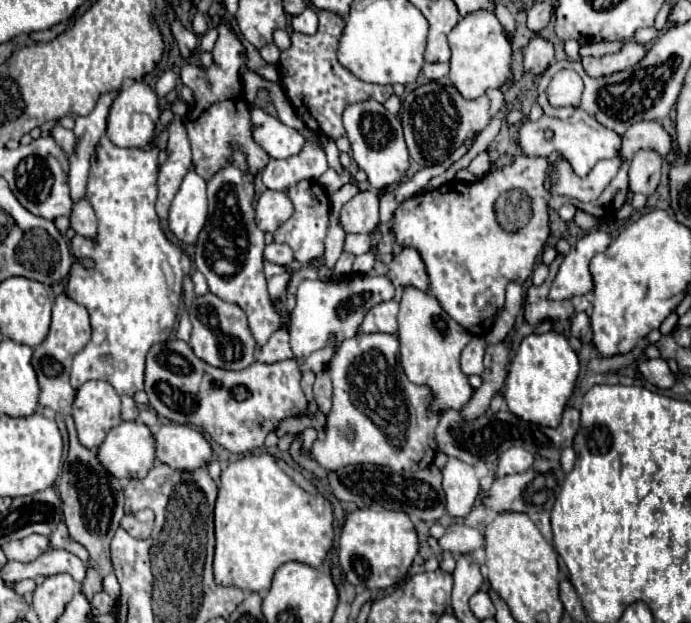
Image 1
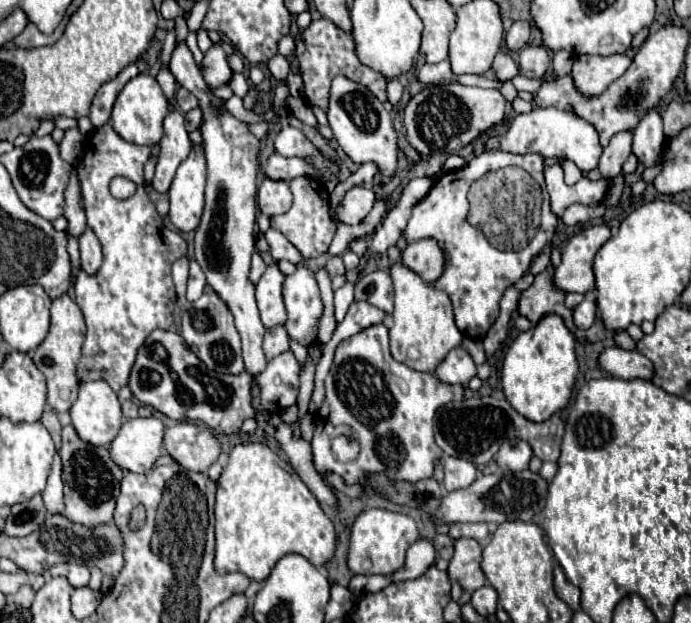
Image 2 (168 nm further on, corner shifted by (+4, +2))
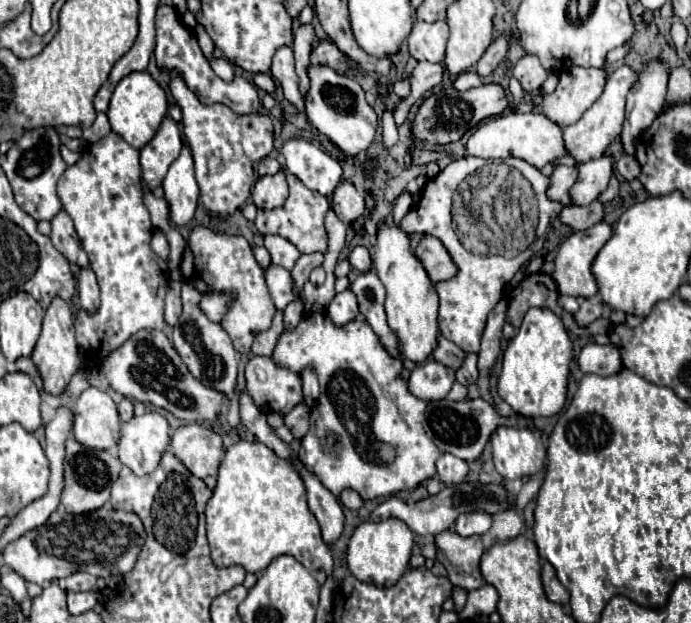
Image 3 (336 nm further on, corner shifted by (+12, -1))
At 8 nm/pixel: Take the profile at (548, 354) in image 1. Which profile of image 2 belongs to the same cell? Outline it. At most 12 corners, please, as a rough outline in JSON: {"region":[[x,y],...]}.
{"region":[[544,316],[506,352],[502,390],[532,422],[572,396],[576,340]]}

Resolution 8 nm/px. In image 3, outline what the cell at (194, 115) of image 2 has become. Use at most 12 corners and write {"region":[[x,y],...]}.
{"region":[[188,145],[168,169],[162,187],[170,221],[190,223],[198,203]]}

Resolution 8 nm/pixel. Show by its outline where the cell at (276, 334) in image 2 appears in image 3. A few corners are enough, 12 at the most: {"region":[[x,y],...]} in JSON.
{"region":[[274,315],[270,329],[256,335],[252,353],[272,355],[282,335],[282,315]]}

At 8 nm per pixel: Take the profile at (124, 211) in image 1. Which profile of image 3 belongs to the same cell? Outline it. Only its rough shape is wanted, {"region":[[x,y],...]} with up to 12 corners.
{"region":[[108,133],[58,197],[100,283],[76,313],[82,369],[162,331],[140,151]]}

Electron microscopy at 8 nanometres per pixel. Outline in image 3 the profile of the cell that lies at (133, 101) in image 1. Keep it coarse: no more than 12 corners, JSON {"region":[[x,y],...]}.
{"region":[[148,71],[116,85],[114,133],[142,149],[156,135],[166,93]]}

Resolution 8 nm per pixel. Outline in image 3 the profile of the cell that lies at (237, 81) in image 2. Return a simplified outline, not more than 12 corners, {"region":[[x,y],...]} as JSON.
{"region":[[210,59],[210,65],[220,79],[230,83],[234,69],[226,59]]}

